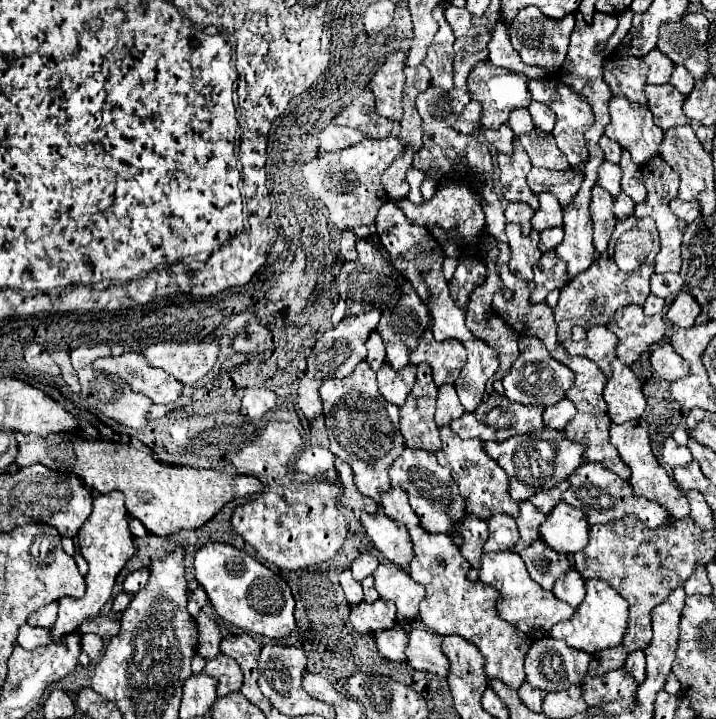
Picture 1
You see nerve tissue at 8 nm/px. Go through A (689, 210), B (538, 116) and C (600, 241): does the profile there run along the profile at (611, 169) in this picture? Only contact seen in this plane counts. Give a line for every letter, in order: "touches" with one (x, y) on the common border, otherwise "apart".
A: apart
B: apart
C: touches (606, 190)

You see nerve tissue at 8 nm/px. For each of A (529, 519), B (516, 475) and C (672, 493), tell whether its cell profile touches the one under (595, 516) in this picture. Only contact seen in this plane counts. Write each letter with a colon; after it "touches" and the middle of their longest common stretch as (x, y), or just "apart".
A: apart
B: touches (574, 471)
C: touches (661, 505)

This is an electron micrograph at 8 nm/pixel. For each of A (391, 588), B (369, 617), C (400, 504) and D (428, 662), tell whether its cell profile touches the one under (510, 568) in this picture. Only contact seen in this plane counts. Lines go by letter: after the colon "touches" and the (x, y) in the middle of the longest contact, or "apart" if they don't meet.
A: apart
B: apart
C: touches (496, 611)
D: apart

